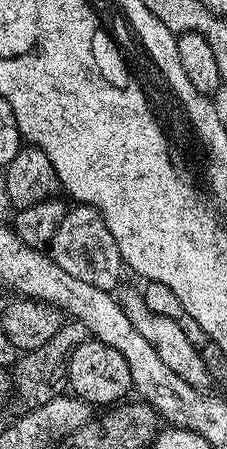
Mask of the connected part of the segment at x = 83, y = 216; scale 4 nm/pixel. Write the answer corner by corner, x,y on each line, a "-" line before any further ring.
75,204
67,212
64,223
56,227
56,235
50,240
48,252
51,259
75,279
92,283
92,287
100,287
109,293
119,288
118,280
124,274
124,262
116,247
116,239
112,239
112,231
108,231
108,223
104,223
98,209

